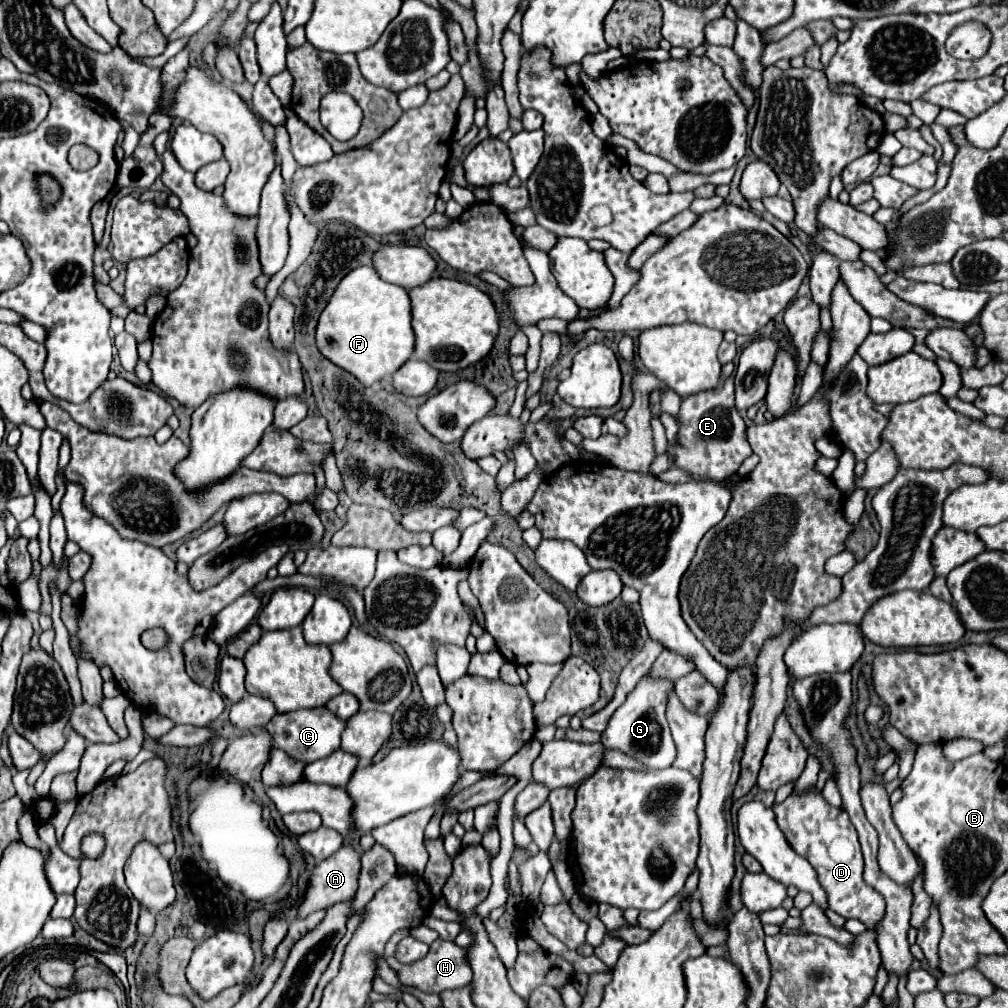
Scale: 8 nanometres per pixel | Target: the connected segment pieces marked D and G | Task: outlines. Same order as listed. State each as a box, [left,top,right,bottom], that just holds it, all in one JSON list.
[[772,789,884,929],[600,679,676,769]]

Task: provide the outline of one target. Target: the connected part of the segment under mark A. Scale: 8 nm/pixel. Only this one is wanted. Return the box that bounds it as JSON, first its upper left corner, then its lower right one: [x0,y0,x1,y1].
[298,845,360,919]

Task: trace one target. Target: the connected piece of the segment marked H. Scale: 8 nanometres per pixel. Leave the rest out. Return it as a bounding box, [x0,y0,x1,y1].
[388,939,472,993]

